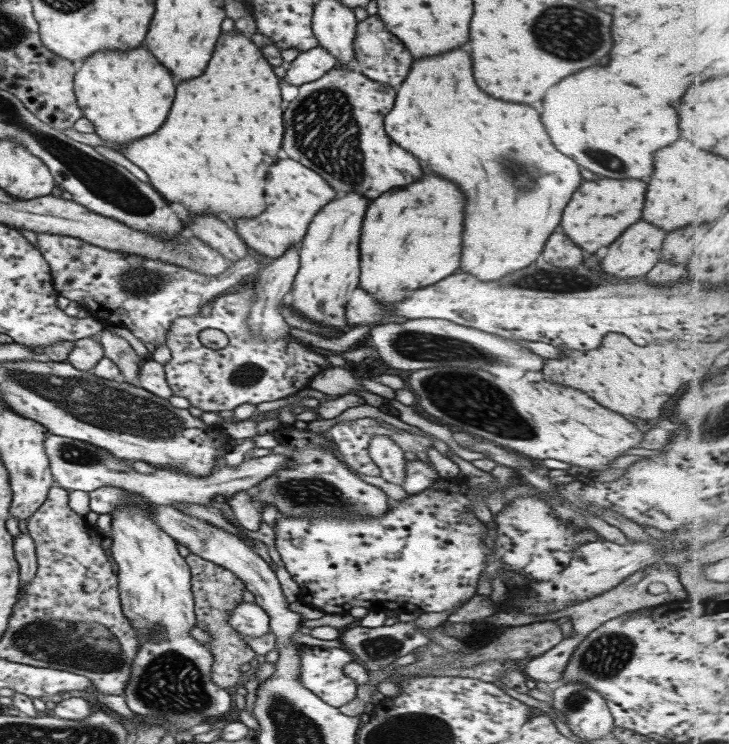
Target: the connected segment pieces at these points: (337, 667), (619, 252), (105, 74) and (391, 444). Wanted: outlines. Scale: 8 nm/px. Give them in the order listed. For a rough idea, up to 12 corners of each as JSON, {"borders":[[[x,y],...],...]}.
{"borders":[[[343,648],[298,649],[303,686],[339,709],[358,689],[343,675]],[[639,220],[607,246],[609,279],[643,278],[663,230]],[[141,45],[76,65],[82,116],[113,150],[154,133],[175,94]],[[390,436],[366,449],[383,480],[402,487],[405,459]]]}

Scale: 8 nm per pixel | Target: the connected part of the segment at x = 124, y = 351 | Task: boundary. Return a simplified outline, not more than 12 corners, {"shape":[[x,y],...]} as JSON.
{"shape":[[101,329],[103,357],[138,385],[143,362],[125,339]]}

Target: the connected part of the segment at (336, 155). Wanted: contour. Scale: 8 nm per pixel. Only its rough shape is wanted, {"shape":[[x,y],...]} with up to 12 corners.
{"shape":[[319,46],[280,81],[281,148],[337,198],[421,178],[383,132],[393,87]]}

